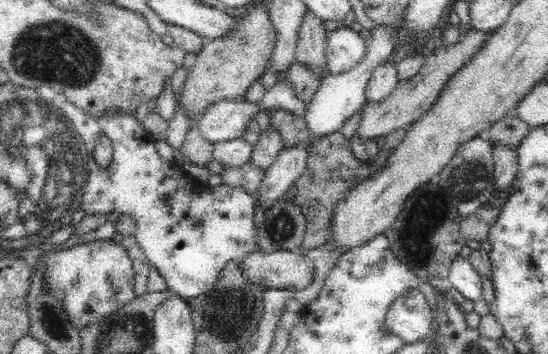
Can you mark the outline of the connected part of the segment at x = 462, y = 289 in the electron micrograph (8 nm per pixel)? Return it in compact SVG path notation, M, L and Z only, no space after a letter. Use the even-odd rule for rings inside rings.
M456 257L450 265L448 280L452 288L459 292L463 299L472 302L482 299L482 283L479 274L473 270L467 258Z

